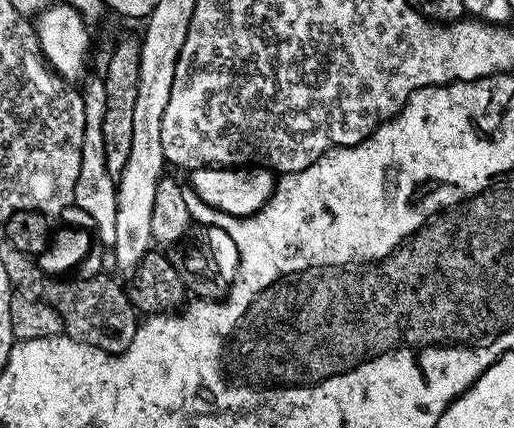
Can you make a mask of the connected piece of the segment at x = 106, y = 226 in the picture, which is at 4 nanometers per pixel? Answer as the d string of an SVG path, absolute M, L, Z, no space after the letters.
M104 80L89 81L83 88L85 98L85 126L83 127L83 159L79 159L79 179L75 179L73 204L77 205L87 215L91 215L91 223L99 240L105 247L115 243L115 211L117 210L117 183L115 178L107 171L107 158L103 151L103 110L107 107L107 91Z

